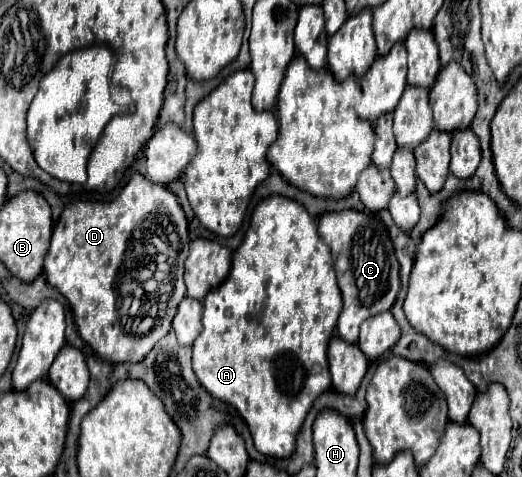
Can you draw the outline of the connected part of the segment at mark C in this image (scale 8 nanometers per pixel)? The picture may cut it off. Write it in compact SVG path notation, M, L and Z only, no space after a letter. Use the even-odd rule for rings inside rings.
M335 211L319 219L319 235L329 245L337 283L343 293L343 311L337 321L337 335L347 343L357 343L359 325L383 311L389 311L399 293L399 261L393 243L377 213L369 211Z

